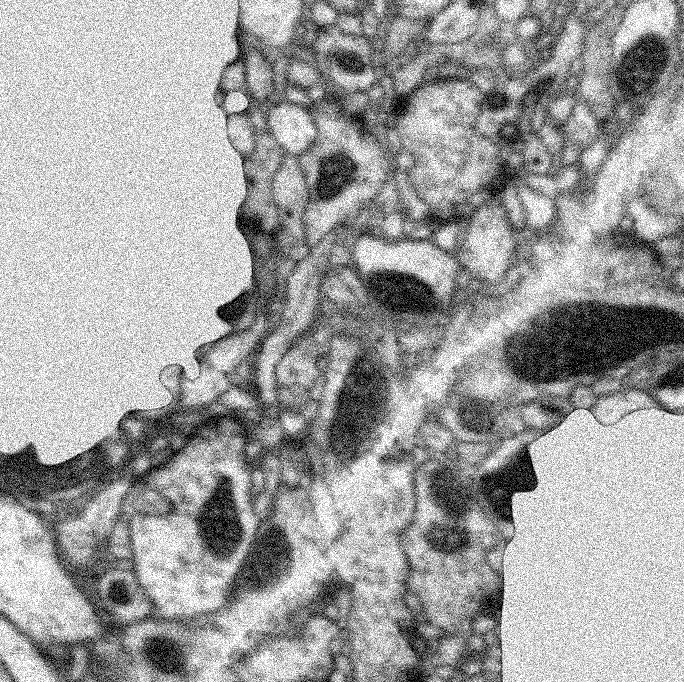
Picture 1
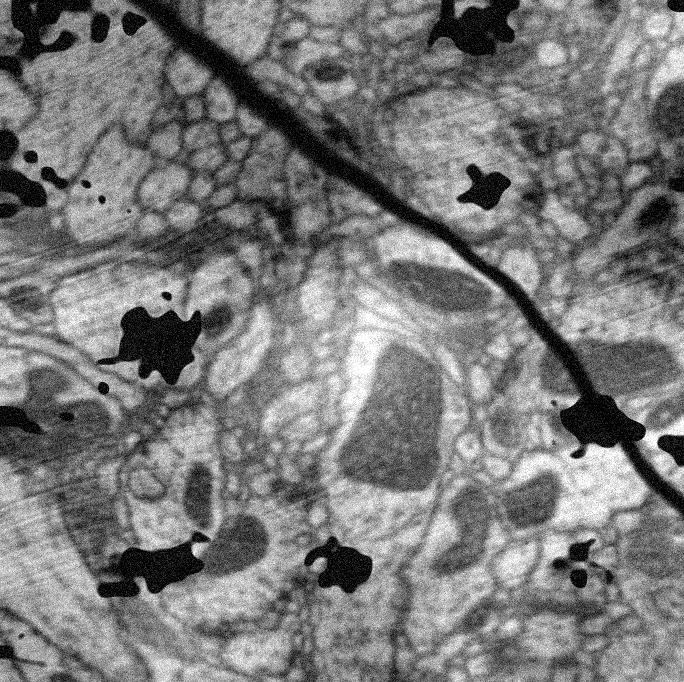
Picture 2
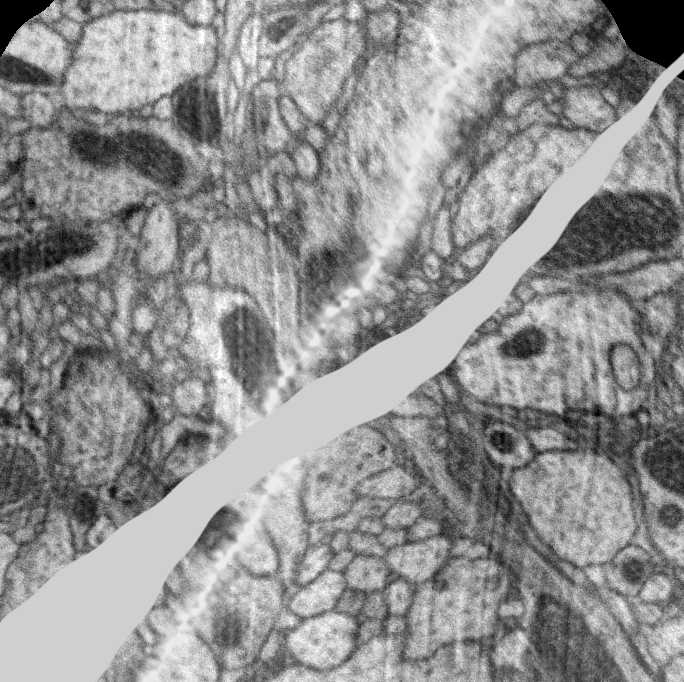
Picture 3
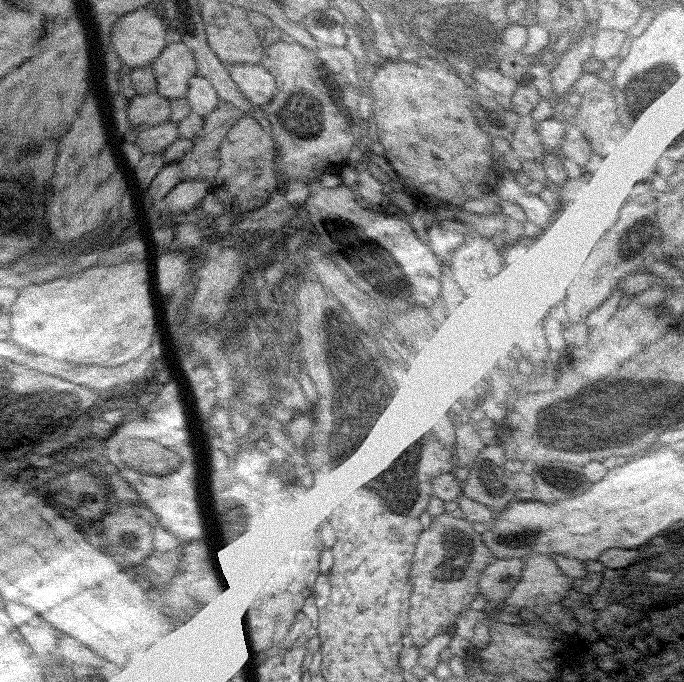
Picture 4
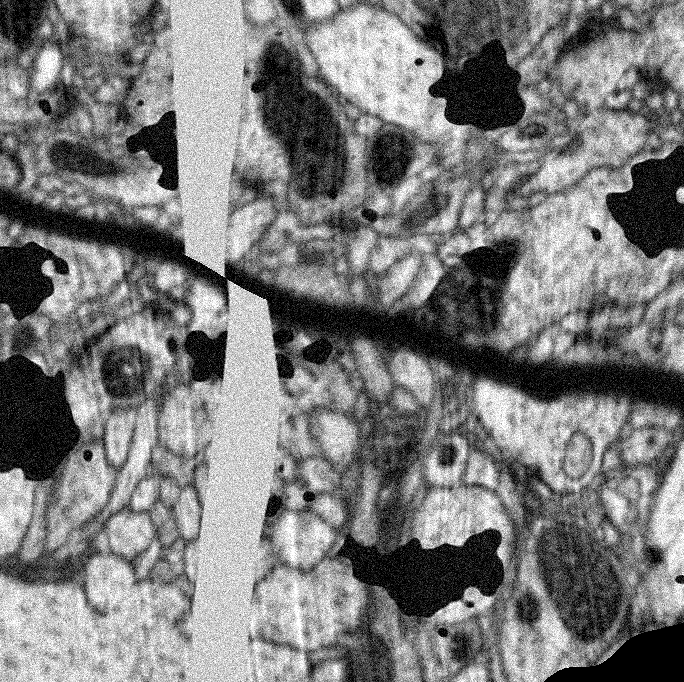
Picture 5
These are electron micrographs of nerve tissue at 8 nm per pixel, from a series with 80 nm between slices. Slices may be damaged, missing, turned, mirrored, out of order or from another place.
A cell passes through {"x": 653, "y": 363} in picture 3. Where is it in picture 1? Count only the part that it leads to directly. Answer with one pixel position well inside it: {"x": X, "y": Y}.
{"x": 188, "y": 557}

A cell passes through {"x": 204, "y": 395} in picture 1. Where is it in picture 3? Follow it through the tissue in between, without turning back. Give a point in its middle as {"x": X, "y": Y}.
{"x": 539, "y": 438}

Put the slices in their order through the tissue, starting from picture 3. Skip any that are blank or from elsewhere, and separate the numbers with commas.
3, 5, 4, 2, 1

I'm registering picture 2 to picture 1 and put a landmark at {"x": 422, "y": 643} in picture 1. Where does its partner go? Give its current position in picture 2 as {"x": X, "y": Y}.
{"x": 398, "y": 677}

